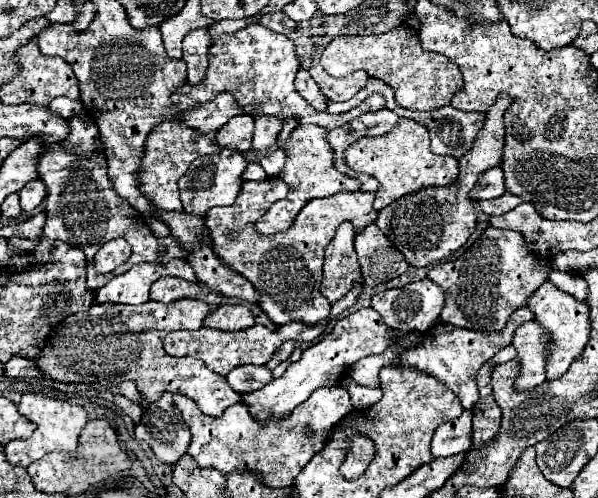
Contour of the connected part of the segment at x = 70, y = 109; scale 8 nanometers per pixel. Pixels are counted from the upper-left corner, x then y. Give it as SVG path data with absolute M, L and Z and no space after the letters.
M56 98L56 100L52 100L52 104L48 104L48 110L52 114L60 116L60 118L68 118L74 112L80 112L82 110L82 104L80 104L80 100L78 102L72 102L68 98Z

